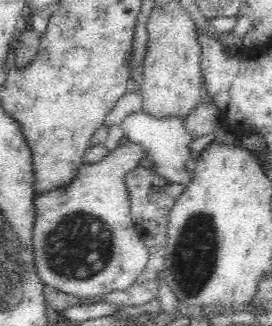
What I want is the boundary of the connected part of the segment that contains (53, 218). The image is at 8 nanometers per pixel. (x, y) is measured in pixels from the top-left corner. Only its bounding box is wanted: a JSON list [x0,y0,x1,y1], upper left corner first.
[31,141,149,299]

